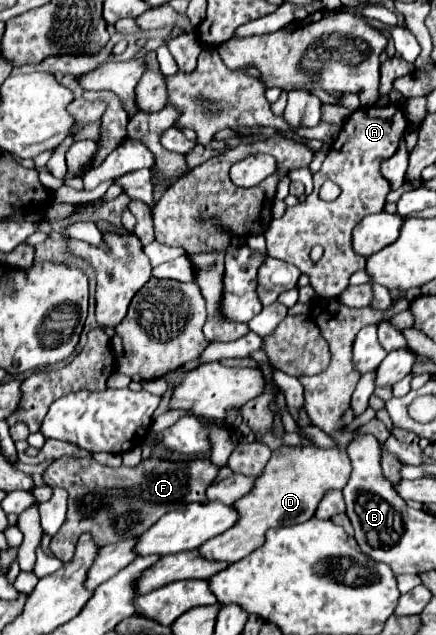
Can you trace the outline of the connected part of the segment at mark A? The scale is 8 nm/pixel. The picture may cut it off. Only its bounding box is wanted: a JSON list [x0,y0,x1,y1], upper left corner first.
[263,104,409,298]

